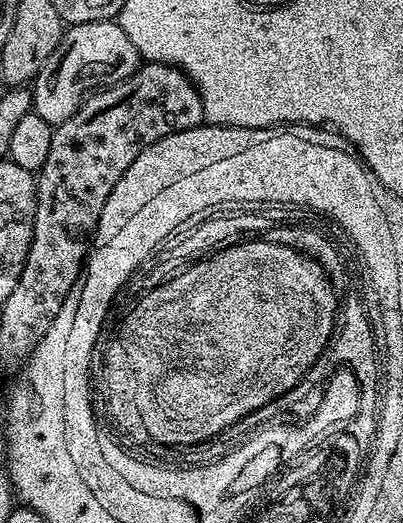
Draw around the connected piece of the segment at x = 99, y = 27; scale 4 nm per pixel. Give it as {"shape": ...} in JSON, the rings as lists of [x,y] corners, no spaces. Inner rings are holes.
{"shape":[[[113,20],[66,27],[59,46],[32,81],[33,111],[43,118],[43,122],[54,126],[67,122],[86,96],[131,78],[142,63],[143,57],[135,50],[135,42],[131,42],[131,38],[123,34],[120,24]]]}

